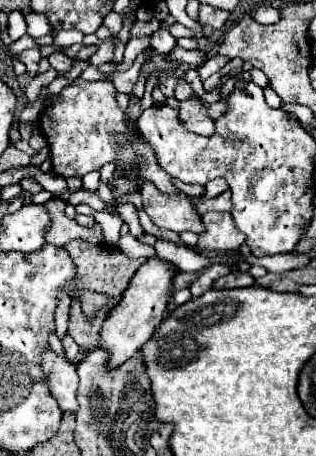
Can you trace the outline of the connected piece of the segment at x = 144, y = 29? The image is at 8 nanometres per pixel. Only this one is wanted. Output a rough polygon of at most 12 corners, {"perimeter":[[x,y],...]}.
{"perimeter":[[158,18],[148,24],[136,20],[130,28],[130,38],[148,36],[156,26]]}

